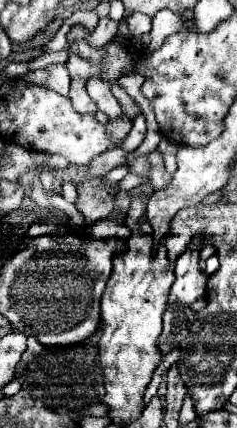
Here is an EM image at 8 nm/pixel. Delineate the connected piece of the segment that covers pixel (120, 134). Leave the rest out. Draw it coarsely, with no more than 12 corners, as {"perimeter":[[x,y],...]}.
{"perimeter":[[128,115],[110,119],[106,133],[114,141],[122,141],[130,129],[132,121]]}

